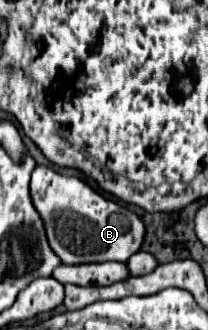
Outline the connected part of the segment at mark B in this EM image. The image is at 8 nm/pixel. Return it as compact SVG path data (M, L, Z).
M37 165L31 173L31 201L43 219L47 241L61 263L125 263L141 247L145 235L143 221L127 207L107 201L79 177L65 177L47 165Z

